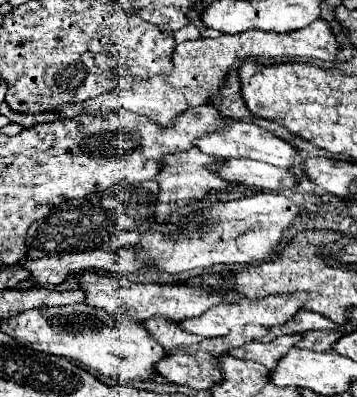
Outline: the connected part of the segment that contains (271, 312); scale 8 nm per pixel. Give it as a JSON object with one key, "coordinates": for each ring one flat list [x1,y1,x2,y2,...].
{"coordinates":[[271,294,265,298,241,298,241,302,221,302,217,306,211,306,207,312,203,312,197,318,185,318,181,322,177,322,177,326,189,334,195,336,203,336,203,338,213,338,213,336,225,336,235,328,243,328,247,324,259,324,265,328,271,326,281,326,285,322,289,322,297,310,303,308,303,300,297,298,297,294]]}

